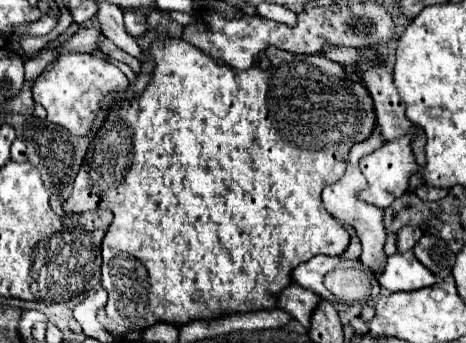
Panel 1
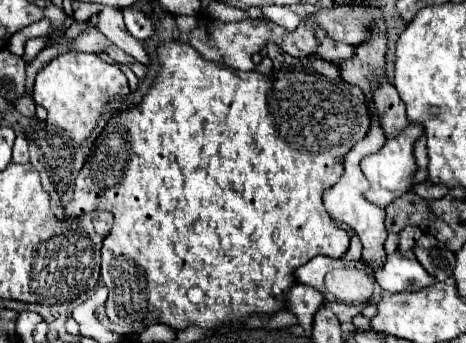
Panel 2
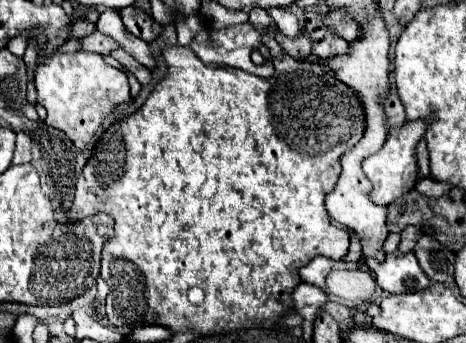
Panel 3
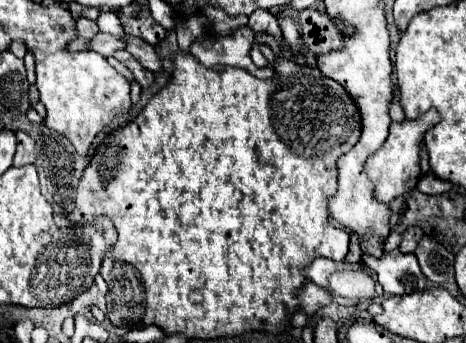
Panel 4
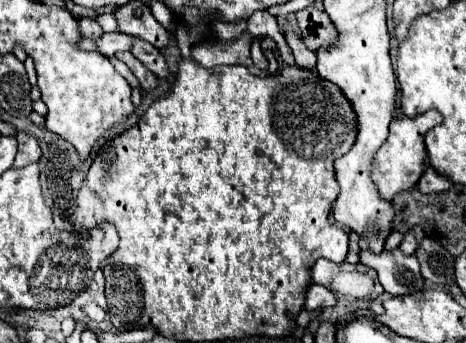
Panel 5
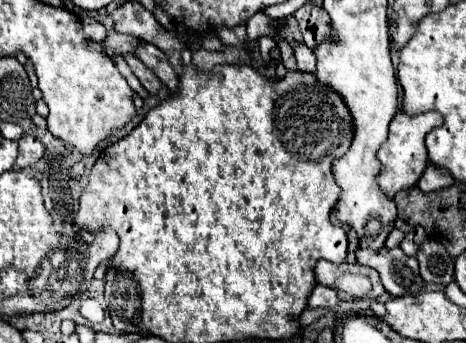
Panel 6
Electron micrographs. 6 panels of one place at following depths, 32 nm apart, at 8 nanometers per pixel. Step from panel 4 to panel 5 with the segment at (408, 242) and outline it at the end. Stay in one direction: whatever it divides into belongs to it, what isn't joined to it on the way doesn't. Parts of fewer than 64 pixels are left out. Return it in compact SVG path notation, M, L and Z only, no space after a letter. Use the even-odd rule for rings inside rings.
M408 230L408 232L404 234L404 240L402 240L402 244L400 244L400 250L402 250L404 254L414 254L416 248L418 248L418 240L416 240L416 236L414 236L414 230Z

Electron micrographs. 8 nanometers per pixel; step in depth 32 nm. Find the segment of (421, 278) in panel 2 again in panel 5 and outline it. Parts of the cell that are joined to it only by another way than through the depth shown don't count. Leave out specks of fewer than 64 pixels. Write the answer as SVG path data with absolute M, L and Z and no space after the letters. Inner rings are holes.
M396 248L392 252L384 250L380 256L362 250L360 262L378 272L378 280L380 280L384 292L388 292L392 296L412 294L412 292L420 292L424 288L424 278L420 274L416 256L406 256L400 252L400 248Z

